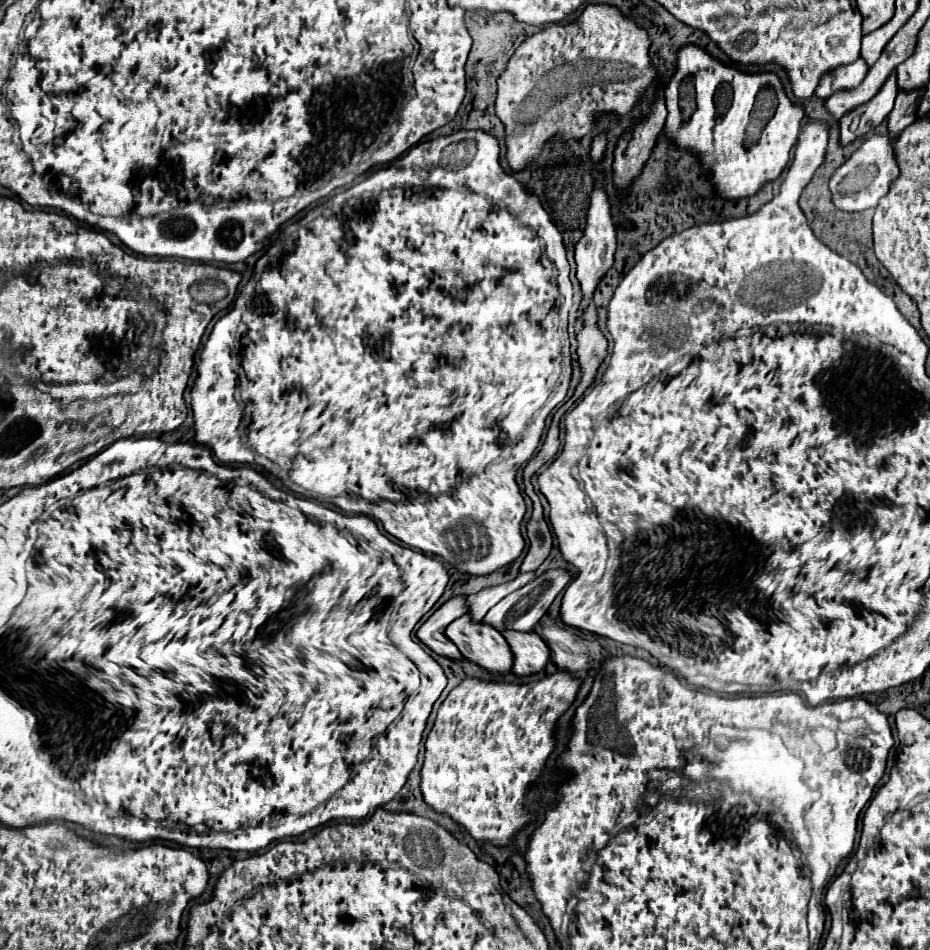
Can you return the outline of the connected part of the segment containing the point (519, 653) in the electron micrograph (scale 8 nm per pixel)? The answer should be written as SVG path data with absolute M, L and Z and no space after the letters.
M504 631L510 649L514 649L514 667L516 675L530 675L544 669L550 659L548 643L536 631Z

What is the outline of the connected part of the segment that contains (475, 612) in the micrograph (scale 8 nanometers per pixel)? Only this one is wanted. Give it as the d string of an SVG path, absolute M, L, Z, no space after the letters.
M534 571L530 573L520 573L516 579L508 581L508 583L502 583L502 585L494 585L494 587L486 587L474 595L468 597L468 603L470 603L470 613L474 619L482 619L482 615L486 615L498 601L502 601L506 595L514 593L516 589L524 587L526 583L530 583L532 579L536 577Z

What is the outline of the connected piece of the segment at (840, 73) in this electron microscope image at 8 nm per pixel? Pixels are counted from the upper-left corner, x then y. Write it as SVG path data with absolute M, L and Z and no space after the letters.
M862 57L848 63L848 65L840 65L836 69L830 69L826 75L822 75L818 89L816 89L816 95L822 99L828 99L838 89L856 87L858 83L862 83L866 71L868 71L868 65Z

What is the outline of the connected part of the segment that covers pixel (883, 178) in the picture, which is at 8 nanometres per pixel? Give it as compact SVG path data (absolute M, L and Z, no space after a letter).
M874 133L870 139L866 139L854 155L834 171L830 179L830 191L834 205L842 211L862 211L868 207L876 207L878 201L890 191L890 185L898 179L900 169L898 169L898 159L896 159L896 145L898 137Z

